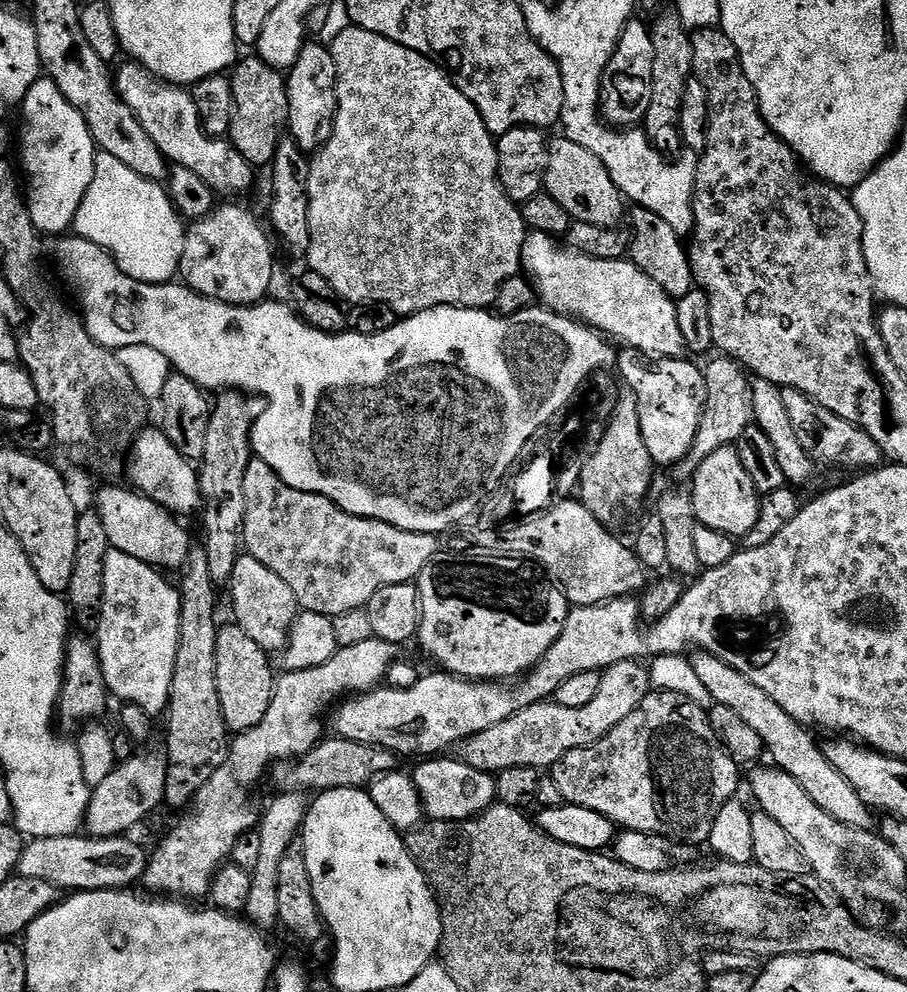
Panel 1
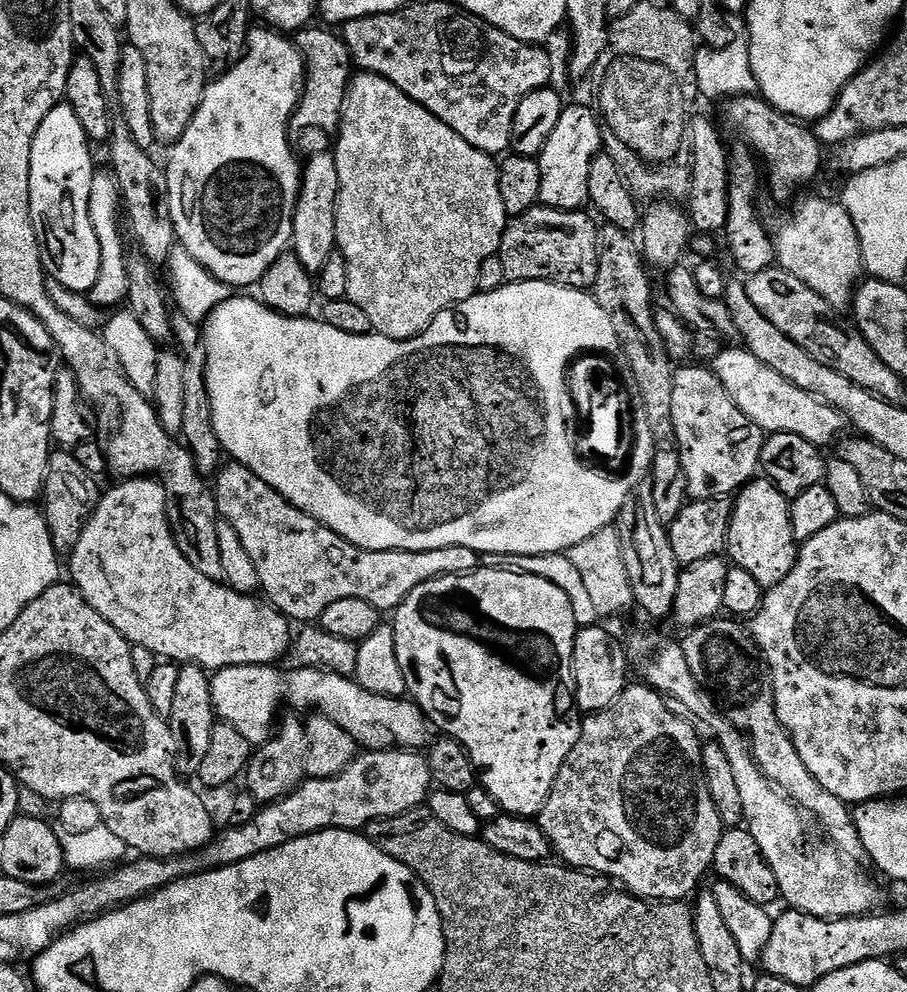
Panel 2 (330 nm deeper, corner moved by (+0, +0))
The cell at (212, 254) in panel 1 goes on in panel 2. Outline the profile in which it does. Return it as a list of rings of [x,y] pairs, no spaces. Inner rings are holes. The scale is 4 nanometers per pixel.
[[[267,26],[253,27],[248,34],[248,46],[243,56],[231,65],[220,77],[209,83],[208,91],[204,93],[204,100],[200,104],[192,124],[186,134],[171,145],[172,157],[166,160],[168,174],[168,189],[170,190],[170,218],[174,218],[174,230],[179,247],[184,248],[207,270],[214,278],[227,284],[232,290],[248,290],[248,287],[259,285],[260,280],[270,270],[270,266],[283,252],[289,251],[294,230],[294,210],[300,193],[300,178],[302,164],[297,153],[292,151],[292,143],[288,140],[288,123],[296,108],[304,97],[306,81],[306,56],[296,47],[295,43],[285,33]]]

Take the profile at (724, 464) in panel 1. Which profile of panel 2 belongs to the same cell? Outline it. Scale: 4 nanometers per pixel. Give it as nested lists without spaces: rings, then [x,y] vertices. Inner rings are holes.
[[[767,478],[749,480],[734,500],[732,521],[728,531],[727,559],[735,567],[748,571],[767,590],[778,586],[790,574],[790,570],[794,570],[797,551],[798,541],[792,529],[789,497],[784,496],[782,490],[778,490],[778,486],[771,484]]]

